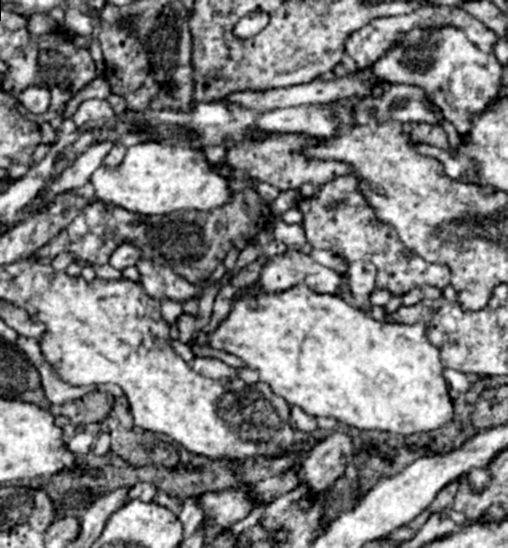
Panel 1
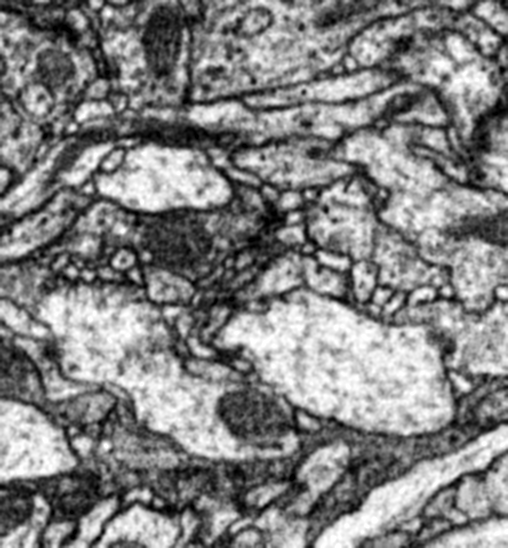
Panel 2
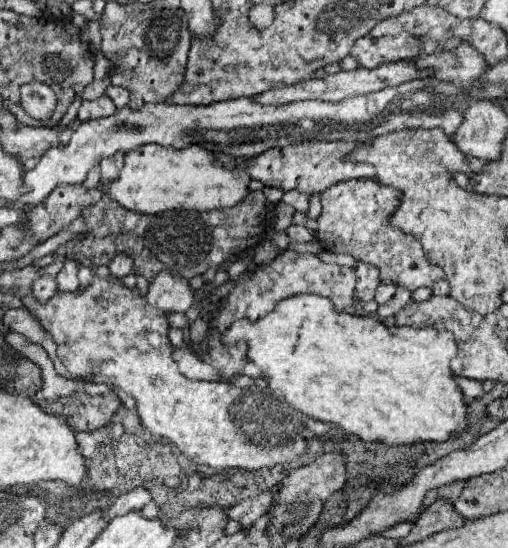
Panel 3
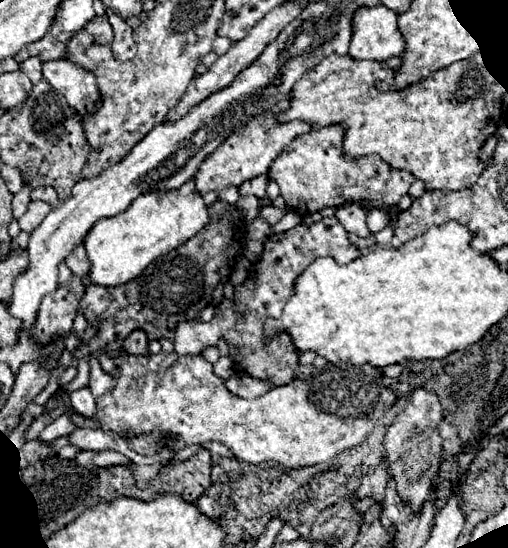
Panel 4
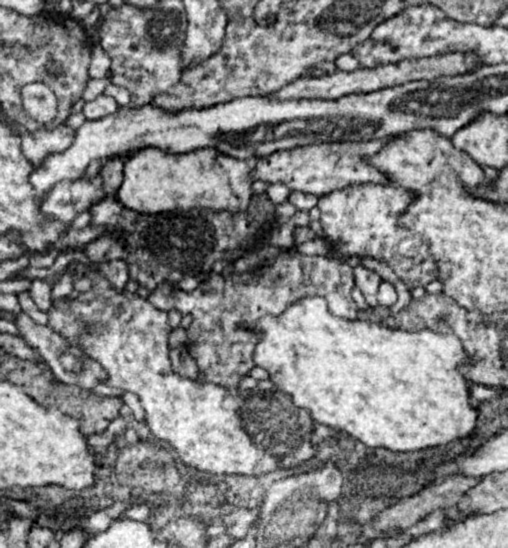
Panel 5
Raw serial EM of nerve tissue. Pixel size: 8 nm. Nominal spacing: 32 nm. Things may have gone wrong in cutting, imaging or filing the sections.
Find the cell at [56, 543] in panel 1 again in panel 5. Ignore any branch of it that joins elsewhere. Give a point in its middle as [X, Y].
[38, 539]

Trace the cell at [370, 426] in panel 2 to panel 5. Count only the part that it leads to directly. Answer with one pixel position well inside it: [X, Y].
[393, 389]

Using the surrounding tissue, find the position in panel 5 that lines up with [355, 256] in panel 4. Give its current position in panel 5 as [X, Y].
[349, 312]

